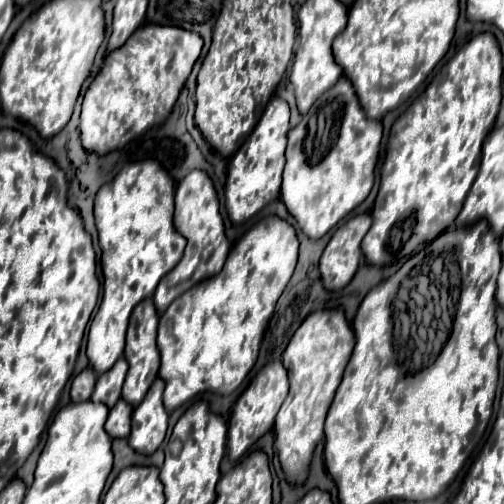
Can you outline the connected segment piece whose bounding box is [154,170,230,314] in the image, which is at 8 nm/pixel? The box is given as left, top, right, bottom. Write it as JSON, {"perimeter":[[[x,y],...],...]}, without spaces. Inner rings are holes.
{"perimeter":[[[192,170],[176,188],[176,212],[174,212],[176,230],[188,240],[182,260],[160,280],[154,292],[154,304],[162,314],[174,298],[190,290],[194,284],[218,274],[230,252],[230,242],[224,234],[224,222],[220,216],[220,204],[210,176],[204,170]]]}

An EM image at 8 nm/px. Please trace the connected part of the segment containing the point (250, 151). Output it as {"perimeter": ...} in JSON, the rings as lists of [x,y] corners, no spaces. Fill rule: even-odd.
{"perimeter":[[[272,96],[262,118],[258,120],[256,128],[248,136],[248,140],[230,158],[228,180],[226,180],[226,210],[228,210],[228,216],[232,222],[240,224],[240,222],[248,220],[258,210],[262,210],[270,200],[278,198],[280,184],[282,184],[286,134],[290,130],[288,118],[290,118],[288,104],[282,98]]]}

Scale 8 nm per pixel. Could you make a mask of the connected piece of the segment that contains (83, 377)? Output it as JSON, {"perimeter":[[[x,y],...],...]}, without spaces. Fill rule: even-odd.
{"perimeter":[[[88,366],[88,368],[84,368],[78,376],[74,376],[74,380],[72,380],[72,388],[70,388],[70,398],[72,398],[72,402],[88,400],[88,398],[92,396],[94,384],[96,384],[96,372]]]}

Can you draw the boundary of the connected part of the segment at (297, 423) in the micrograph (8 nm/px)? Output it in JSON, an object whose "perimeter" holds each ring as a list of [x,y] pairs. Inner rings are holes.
{"perimeter":[[[316,310],[300,324],[282,354],[284,368],[288,370],[290,392],[276,416],[274,444],[278,448],[282,470],[292,484],[302,484],[306,480],[314,446],[324,438],[324,418],[350,360],[352,348],[354,332],[344,310]]]}

